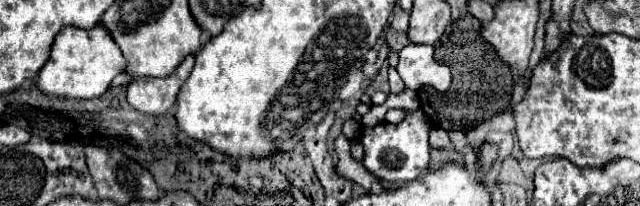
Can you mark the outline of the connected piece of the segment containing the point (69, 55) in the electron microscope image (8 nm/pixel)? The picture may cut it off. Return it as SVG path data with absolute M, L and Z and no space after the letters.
M96 25L94 29L76 29L76 27L64 27L54 43L48 61L38 73L36 85L44 95L60 97L60 99L74 99L74 101L86 101L100 97L110 81L120 75L124 69L124 57L118 49L118 45L112 41L112 35Z

